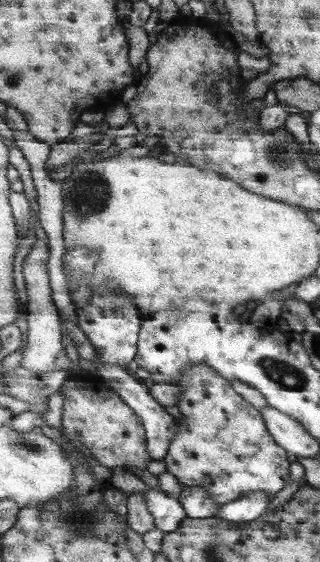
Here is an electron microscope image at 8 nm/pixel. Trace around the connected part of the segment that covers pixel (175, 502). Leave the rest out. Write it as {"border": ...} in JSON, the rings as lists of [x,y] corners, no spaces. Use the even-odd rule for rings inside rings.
{"border":[[[148,488],[144,496],[150,513],[155,517],[156,528],[167,534],[176,532],[190,516],[180,499],[171,497],[162,489]]]}

